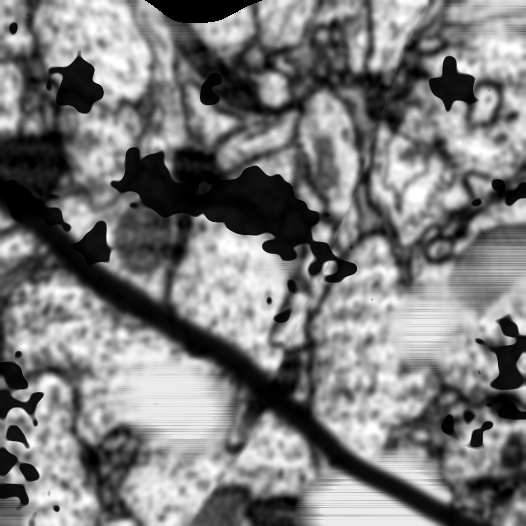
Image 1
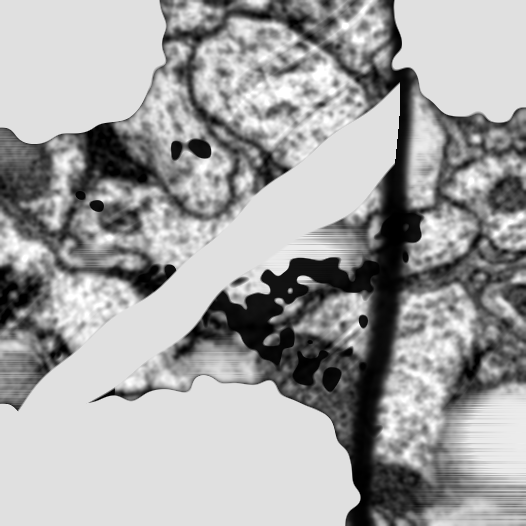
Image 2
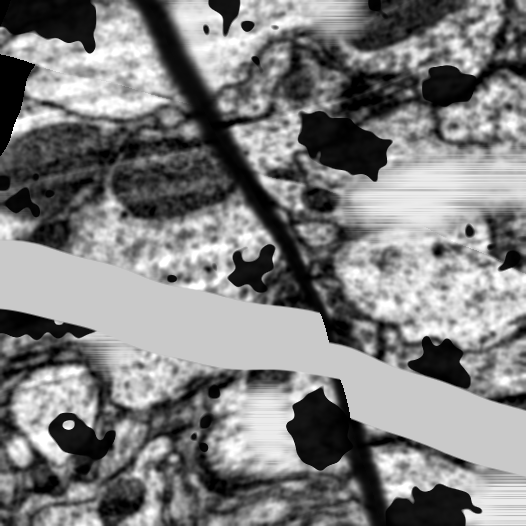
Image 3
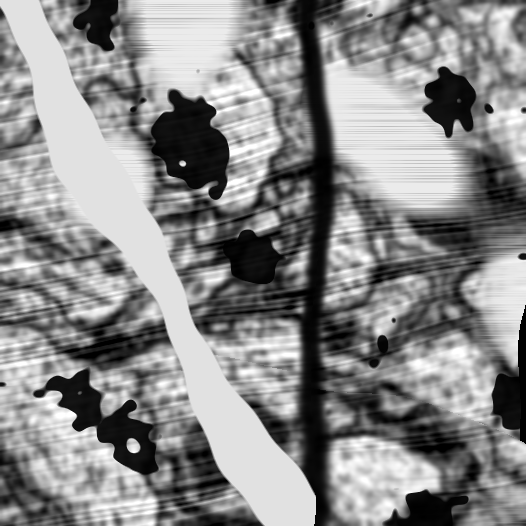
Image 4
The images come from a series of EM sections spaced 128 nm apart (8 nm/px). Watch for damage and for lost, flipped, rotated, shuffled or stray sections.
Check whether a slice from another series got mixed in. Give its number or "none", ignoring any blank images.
none

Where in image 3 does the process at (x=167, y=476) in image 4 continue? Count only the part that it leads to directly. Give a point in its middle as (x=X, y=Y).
(x=169, y=117)

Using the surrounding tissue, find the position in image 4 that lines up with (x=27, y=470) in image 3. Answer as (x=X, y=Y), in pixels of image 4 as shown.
(x=470, y=509)

